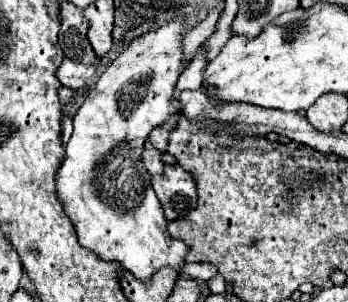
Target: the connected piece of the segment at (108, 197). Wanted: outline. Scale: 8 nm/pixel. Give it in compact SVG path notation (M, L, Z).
M176 17L168 21L166 25L158 27L156 31L140 35L140 39L134 39L126 51L122 51L112 65L100 75L96 87L88 91L84 103L74 115L74 133L70 141L66 143L66 155L60 163L60 169L56 173L56 191L60 195L60 201L64 203L64 209L68 211L68 217L72 219L80 245L96 251L102 259L118 261L124 269L128 269L132 275L136 275L140 281L152 279L152 275L162 267L172 267L180 271L186 263L184 255L188 255L188 245L180 239L172 239L168 235L168 221L164 219L164 211L160 207L160 201L156 199L156 193L148 187L144 193L144 199L136 207L130 205L130 175L140 171L142 177L144 165L140 163L140 153L144 151L144 143L150 135L150 131L164 123L168 117L176 115L180 111L180 101L172 99L174 87L178 77L184 71L184 39L188 35L188 19Z

